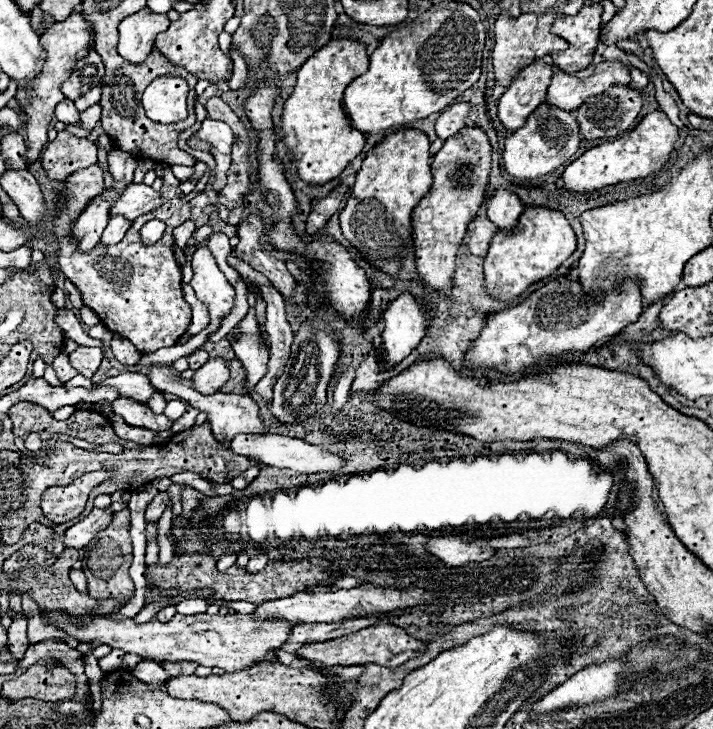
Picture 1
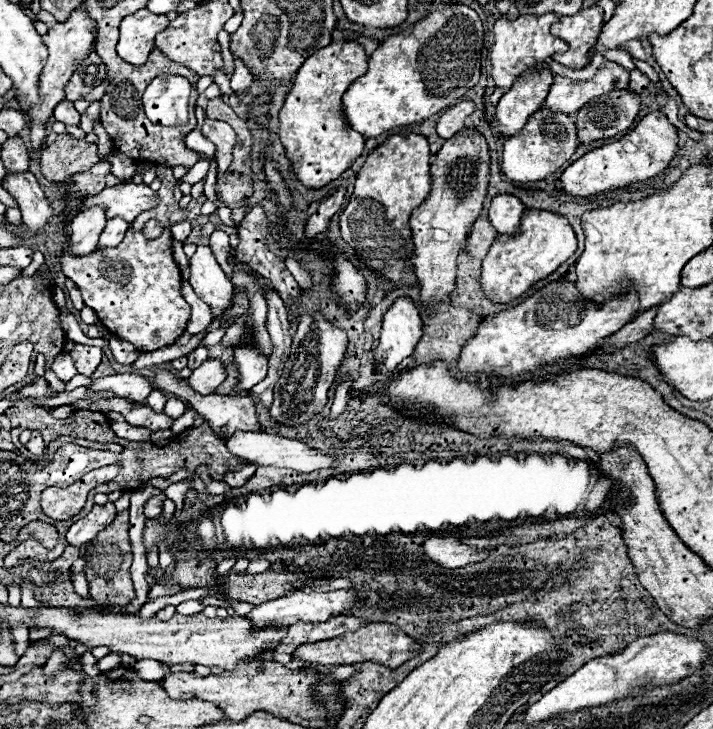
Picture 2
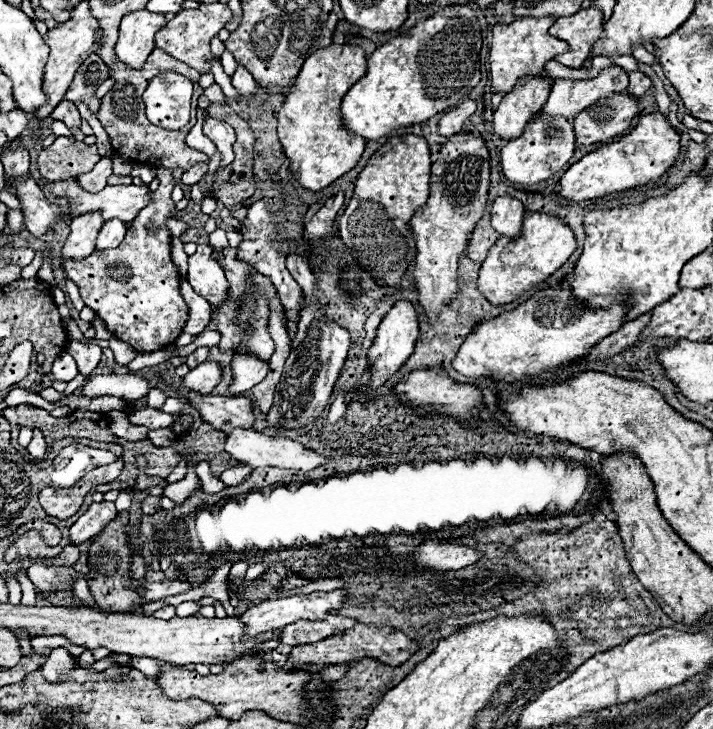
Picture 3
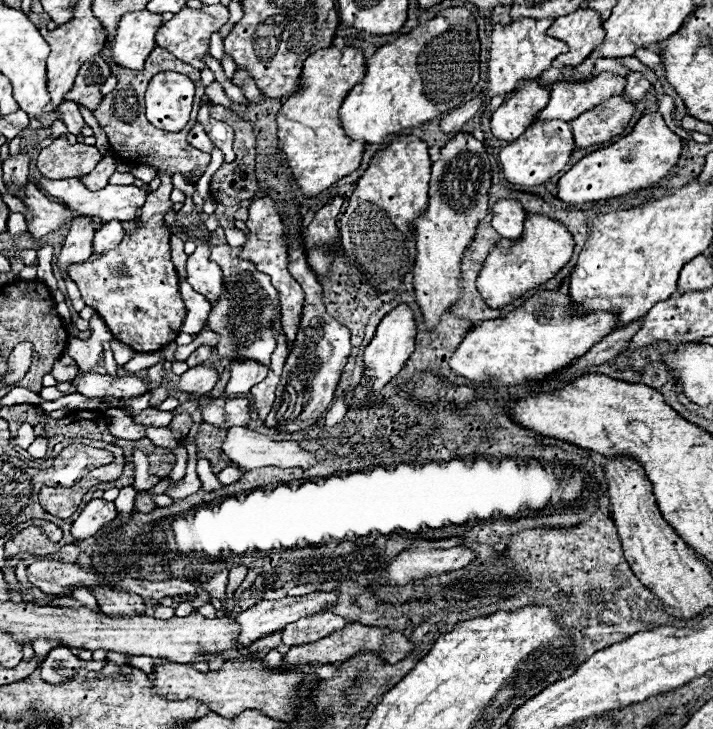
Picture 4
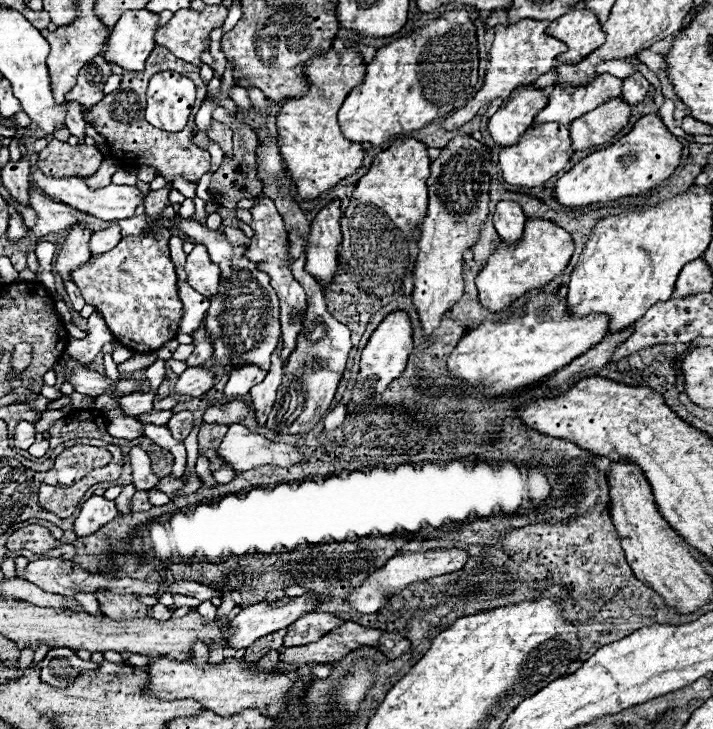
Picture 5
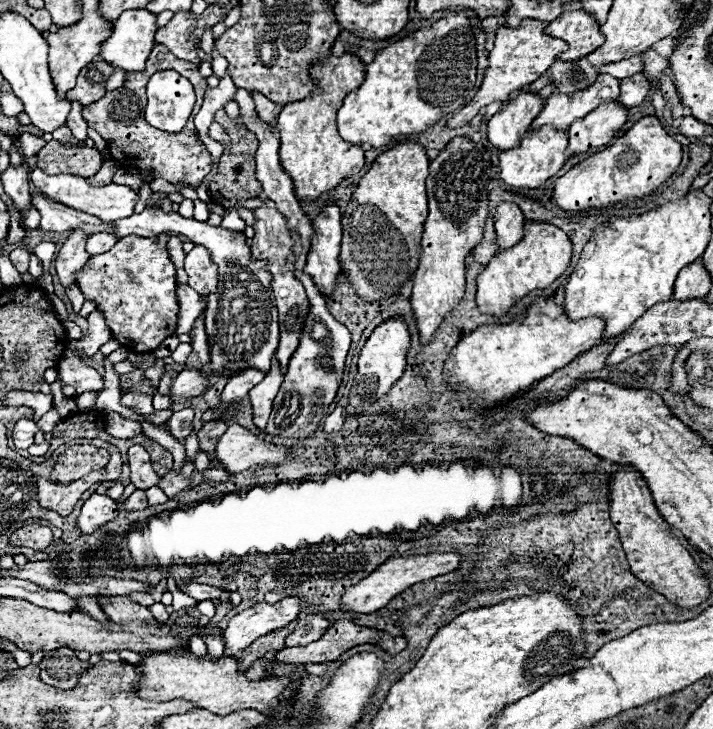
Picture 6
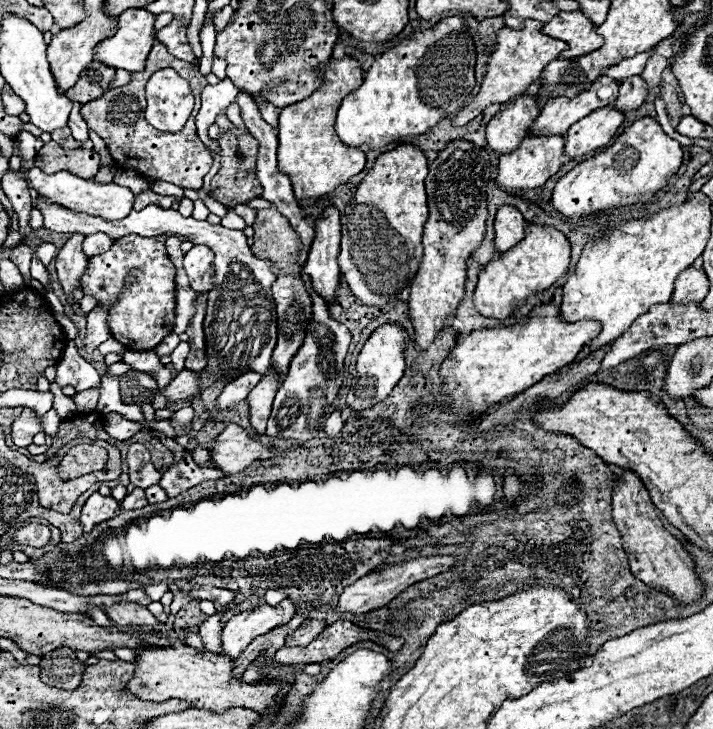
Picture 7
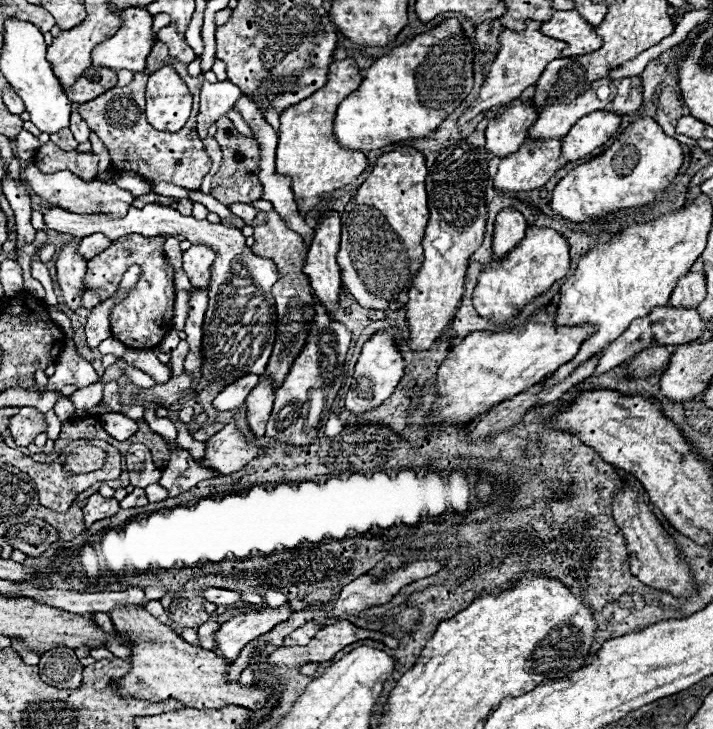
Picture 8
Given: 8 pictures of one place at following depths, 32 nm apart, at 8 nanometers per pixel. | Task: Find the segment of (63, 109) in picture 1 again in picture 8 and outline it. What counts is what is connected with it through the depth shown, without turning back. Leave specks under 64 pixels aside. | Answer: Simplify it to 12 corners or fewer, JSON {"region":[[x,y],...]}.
{"region":[[72,104],[70,130],[82,144],[88,140],[90,128],[76,114],[80,104]]}

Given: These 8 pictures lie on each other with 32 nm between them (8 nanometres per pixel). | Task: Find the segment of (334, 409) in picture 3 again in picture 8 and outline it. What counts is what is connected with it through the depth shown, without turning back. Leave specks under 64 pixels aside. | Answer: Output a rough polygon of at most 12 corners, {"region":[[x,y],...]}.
{"region":[[338,412],[326,420],[324,434],[328,438],[336,436],[344,424]]}

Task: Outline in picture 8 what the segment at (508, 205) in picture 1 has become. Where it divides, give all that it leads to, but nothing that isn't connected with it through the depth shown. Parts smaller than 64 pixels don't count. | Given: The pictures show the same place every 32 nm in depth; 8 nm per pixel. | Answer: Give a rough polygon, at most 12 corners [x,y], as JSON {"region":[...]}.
{"region":[[502,208],[494,224],[494,260],[506,256],[526,232],[524,216]]}

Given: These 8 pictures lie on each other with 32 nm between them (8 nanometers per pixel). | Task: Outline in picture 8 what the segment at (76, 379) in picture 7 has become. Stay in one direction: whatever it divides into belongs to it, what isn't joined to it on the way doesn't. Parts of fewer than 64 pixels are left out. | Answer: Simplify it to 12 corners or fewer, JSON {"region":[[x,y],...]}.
{"region":[[74,342],[64,348],[46,390],[96,384],[100,376],[78,356]]}

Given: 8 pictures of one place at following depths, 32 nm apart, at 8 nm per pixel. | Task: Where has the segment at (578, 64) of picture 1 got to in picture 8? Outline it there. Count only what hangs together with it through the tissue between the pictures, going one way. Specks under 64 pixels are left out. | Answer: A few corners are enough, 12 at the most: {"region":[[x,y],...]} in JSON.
{"region":[[558,10],[540,32],[568,44],[564,58],[602,46],[576,10]]}

